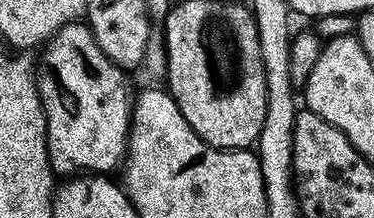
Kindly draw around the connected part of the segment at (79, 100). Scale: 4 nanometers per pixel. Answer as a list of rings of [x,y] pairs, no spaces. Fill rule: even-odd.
[[[81,20],[71,21],[58,30],[46,42],[44,52],[36,69],[36,84],[42,109],[46,112],[46,146],[51,170],[58,175],[78,175],[83,171],[90,175],[109,174],[109,169],[123,164],[130,135],[132,97],[126,94],[127,74],[100,51],[89,24]]]

